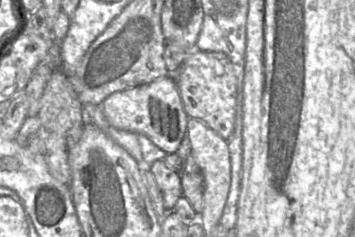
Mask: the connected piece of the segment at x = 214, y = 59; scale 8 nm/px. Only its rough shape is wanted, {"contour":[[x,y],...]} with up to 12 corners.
{"contour":[[193,50],[177,87],[188,117],[227,141],[238,104],[227,55]]}

